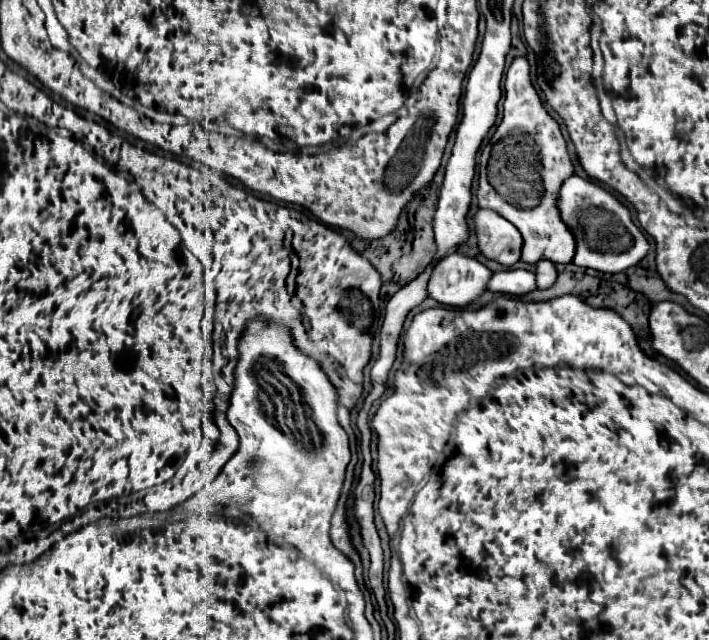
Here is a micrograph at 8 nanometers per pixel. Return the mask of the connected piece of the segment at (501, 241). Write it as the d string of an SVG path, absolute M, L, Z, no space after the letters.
M479 209L473 219L473 231L479 237L479 249L487 259L513 267L521 259L521 233L499 213Z

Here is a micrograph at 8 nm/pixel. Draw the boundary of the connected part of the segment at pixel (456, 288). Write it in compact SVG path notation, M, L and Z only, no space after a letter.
M451 253L433 269L427 287L429 297L443 305L467 307L485 293L489 277L493 271L477 259Z

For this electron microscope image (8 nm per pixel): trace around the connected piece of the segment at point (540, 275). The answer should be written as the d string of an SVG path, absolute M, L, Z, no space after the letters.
M539 261L535 275L537 275L539 289L549 289L549 287L553 287L557 283L559 273L557 273L557 269L555 269L555 265L551 261Z

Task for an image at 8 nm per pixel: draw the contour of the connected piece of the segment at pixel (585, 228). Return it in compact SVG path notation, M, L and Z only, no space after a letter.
M573 175L563 183L557 207L577 239L577 253L573 259L575 265L601 273L619 273L637 265L649 253L649 241L633 223L629 207L603 185Z

